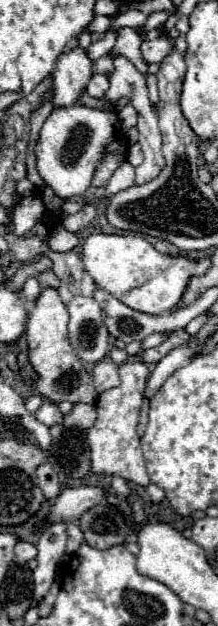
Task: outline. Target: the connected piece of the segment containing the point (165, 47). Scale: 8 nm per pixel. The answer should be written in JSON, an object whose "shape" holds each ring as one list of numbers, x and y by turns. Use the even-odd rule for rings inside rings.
{"shape":[[177,28,169,30,169,36,157,36,153,40,147,40,141,44,141,52,145,62,153,64,153,62,161,62,165,60,165,56,169,56,169,48,175,46,175,40,179,38]]}

